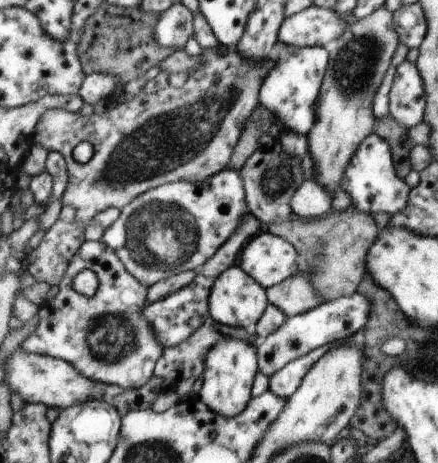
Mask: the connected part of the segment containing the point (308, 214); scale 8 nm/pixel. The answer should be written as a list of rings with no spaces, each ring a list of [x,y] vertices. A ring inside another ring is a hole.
[[[307,152],[302,157],[300,168],[302,168],[304,180],[290,198],[290,210],[299,218],[323,218],[328,212],[333,211],[330,207],[332,196],[324,186],[316,182],[314,160]]]

